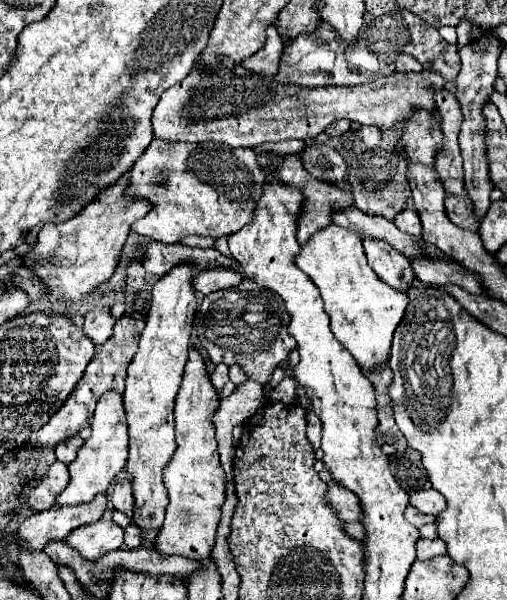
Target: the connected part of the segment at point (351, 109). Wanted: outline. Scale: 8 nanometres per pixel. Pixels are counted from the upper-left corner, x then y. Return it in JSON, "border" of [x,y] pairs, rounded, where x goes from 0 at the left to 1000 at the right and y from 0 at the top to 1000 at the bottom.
{"border":[[[383,108],[363,135],[320,155],[300,192],[300,212],[308,232],[343,238],[426,235],[454,245],[505,245],[560,232],[615,235],[667,198],[773,215],[828,182],[856,185],[856,155],[876,148],[876,138],[880,135],[856,118],[781,118],[722,142],[588,148],[580,142],[548,142],[544,135],[493,122],[473,108],[462,108],[462,115],[430,115],[430,122],[398,122],[398,108]]]}

